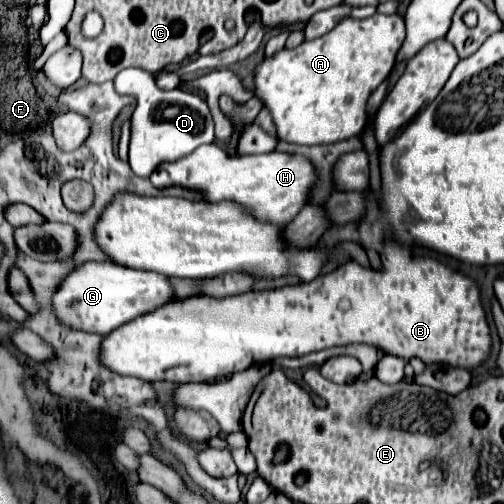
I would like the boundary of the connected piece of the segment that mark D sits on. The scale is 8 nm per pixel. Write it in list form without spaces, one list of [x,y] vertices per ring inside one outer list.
[[[175,88],[175,90],[161,90],[159,94],[155,94],[155,98],[151,98],[151,102],[153,100],[155,106],[151,106],[149,110],[149,100],[145,104],[145,98],[137,98],[137,106],[131,116],[129,166],[137,176],[143,178],[149,178],[159,164],[179,160],[189,152],[197,150],[199,146],[215,140],[211,112],[205,100],[199,98],[197,94]]]

